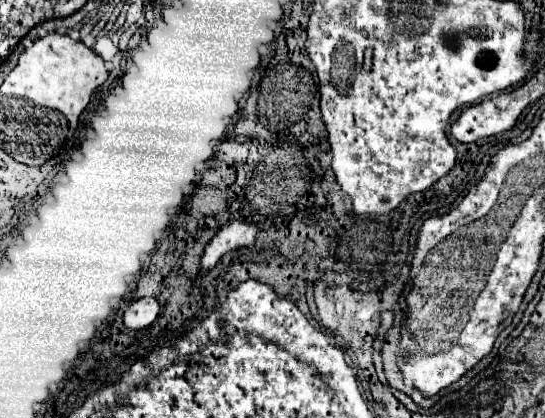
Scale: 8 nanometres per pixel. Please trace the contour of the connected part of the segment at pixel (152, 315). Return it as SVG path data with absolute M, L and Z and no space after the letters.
M139 298L135 300L123 314L123 322L131 330L147 328L159 314L159 302L155 298Z

